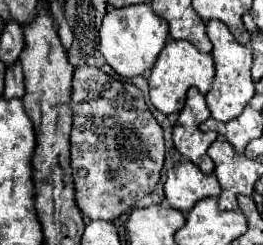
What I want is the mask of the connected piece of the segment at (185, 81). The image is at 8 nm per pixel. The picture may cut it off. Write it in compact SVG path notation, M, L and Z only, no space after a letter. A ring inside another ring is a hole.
M172 39L172 41L166 43L162 53L158 55L158 61L152 67L152 75L148 79L148 83L150 83L150 101L164 115L178 113L184 107L186 91L190 87L198 87L200 93L206 95L212 87L212 79L214 79L212 55L200 53L198 49L192 47L190 41L174 41Z

